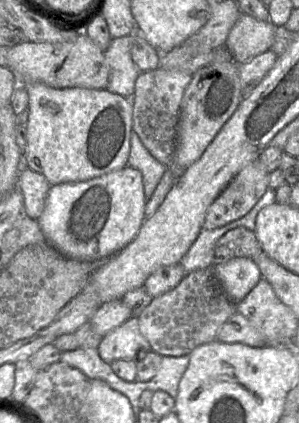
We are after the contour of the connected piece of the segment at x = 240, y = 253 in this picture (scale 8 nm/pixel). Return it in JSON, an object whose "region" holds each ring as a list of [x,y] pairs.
{"region":[[[238,227],[228,231],[216,243],[214,248],[214,265],[233,258],[253,259],[265,253],[255,232],[245,227]]]}

